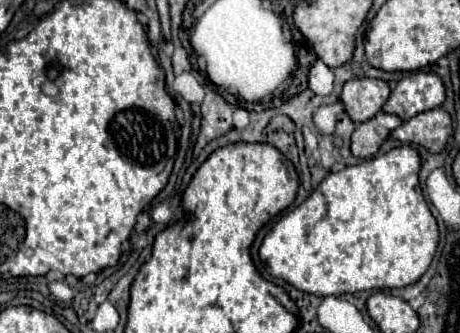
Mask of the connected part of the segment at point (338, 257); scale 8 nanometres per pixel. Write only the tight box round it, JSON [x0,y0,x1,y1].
[259,146,439,298]

